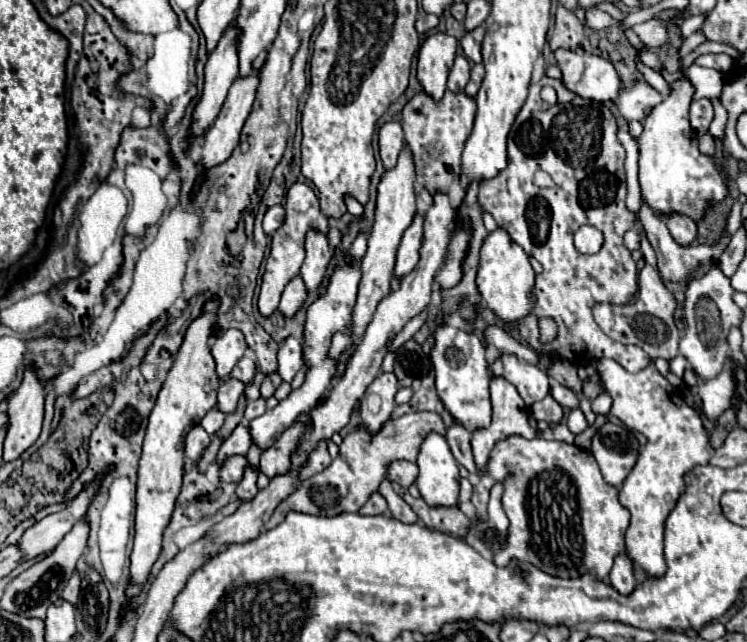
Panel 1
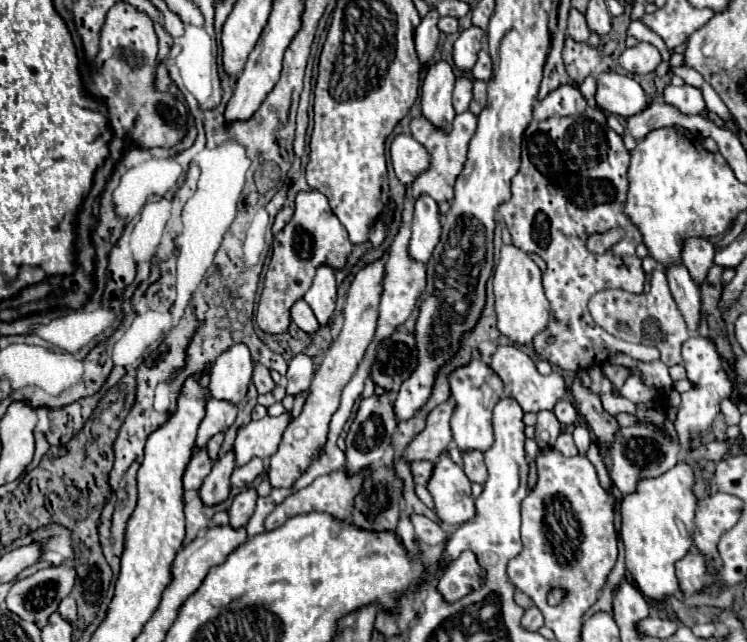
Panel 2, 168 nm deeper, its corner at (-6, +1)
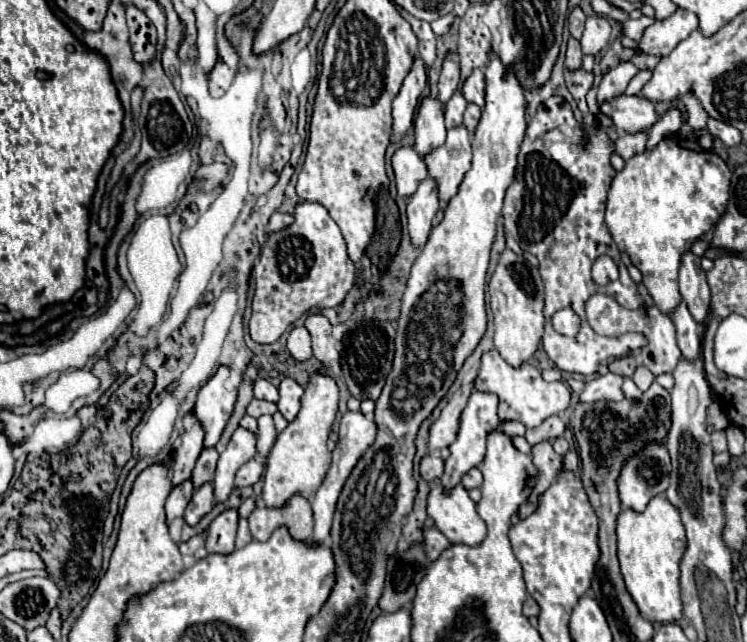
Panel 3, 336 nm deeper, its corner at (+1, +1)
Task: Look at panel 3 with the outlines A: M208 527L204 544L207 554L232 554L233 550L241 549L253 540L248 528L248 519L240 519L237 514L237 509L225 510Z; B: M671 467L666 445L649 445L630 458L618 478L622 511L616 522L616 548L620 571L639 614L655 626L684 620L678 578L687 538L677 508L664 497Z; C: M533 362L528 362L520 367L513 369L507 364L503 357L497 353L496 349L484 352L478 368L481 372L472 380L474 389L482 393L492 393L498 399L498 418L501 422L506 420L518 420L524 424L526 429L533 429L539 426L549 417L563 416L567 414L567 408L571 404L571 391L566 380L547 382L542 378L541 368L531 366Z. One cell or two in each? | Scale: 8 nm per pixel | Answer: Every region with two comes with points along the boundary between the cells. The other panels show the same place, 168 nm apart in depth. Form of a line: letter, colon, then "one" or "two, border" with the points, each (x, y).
A: two, border (240, 519), (237, 522), (235, 532), (235, 548)
B: two, border (663, 495), (653, 497), (642, 512), (635, 512), (629, 508), (622, 509)
C: one

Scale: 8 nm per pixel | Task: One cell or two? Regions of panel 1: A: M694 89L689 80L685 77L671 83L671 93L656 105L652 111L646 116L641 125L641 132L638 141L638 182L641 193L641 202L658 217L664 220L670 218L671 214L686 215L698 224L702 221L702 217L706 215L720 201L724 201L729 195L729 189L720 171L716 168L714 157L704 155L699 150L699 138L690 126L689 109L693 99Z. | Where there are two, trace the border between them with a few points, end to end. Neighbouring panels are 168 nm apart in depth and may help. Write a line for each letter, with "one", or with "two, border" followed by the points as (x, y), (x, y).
A: one

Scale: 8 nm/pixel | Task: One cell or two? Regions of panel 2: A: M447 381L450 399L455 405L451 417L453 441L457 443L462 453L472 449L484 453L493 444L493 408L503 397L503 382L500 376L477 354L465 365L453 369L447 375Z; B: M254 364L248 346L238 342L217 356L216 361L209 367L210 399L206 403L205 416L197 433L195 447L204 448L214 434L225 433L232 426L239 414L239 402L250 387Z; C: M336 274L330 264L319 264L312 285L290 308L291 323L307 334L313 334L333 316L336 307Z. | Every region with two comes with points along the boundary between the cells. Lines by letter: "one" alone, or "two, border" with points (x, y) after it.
A: one
B: two, border (210, 397), (229, 399), (238, 405)
C: two, border (303, 296), (311, 312), (321, 324)

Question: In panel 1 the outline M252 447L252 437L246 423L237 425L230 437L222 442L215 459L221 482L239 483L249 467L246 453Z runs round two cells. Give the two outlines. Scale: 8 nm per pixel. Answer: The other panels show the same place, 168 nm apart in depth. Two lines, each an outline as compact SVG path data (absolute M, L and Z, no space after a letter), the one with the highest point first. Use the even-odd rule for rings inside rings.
M246 423L237 425L230 434L230 437L222 442L220 450L218 450L217 457L215 459L216 468L220 467L226 459L233 457L234 455L246 456L248 449L252 447L252 437L250 437L249 429Z
M234 455L226 459L219 467L221 482L238 484L244 476L245 469L248 467L249 462L244 455Z

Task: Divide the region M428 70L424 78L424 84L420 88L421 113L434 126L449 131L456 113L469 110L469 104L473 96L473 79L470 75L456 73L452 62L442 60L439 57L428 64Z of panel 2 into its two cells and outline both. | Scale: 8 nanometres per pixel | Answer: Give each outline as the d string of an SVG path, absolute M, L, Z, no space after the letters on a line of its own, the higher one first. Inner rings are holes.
M439 57L428 65L424 84L420 88L421 113L434 126L449 131L457 113L453 107L456 69L452 62Z
M457 73L453 89L453 107L457 113L469 110L473 96L473 79L470 75Z

